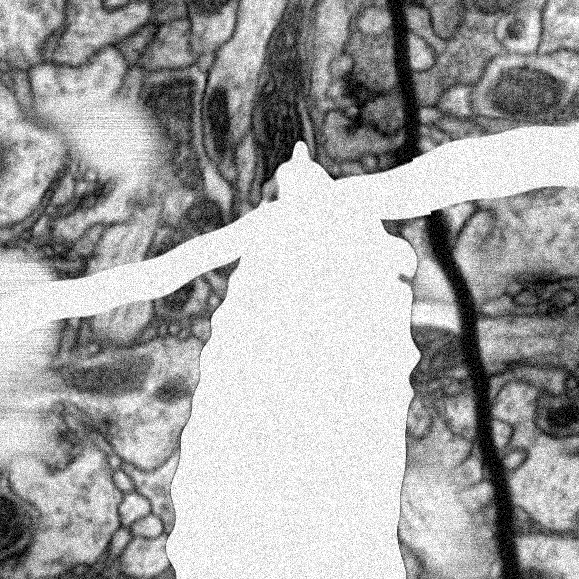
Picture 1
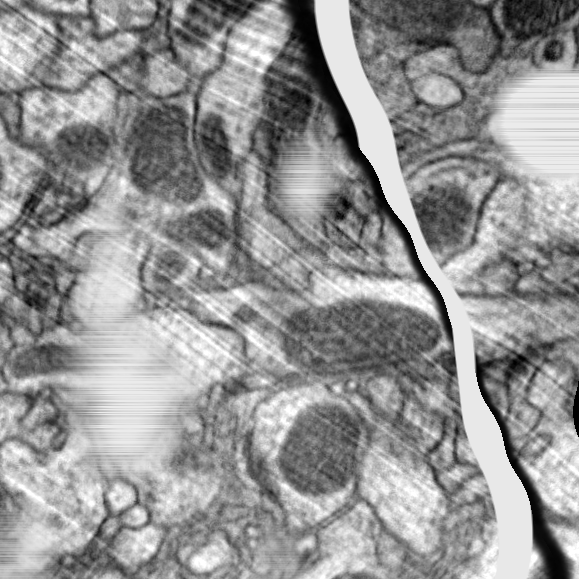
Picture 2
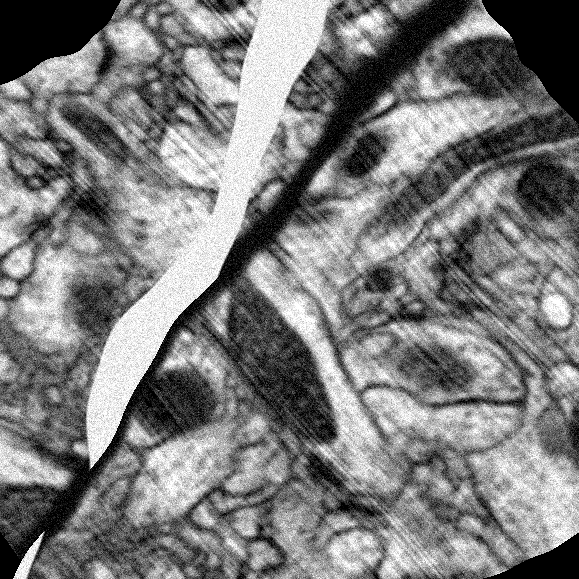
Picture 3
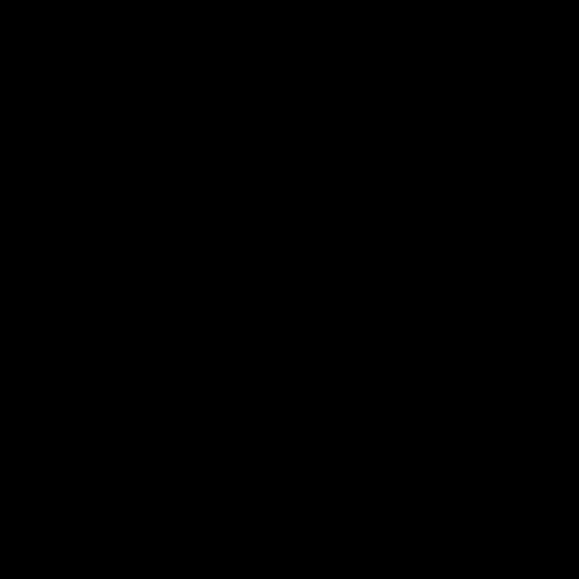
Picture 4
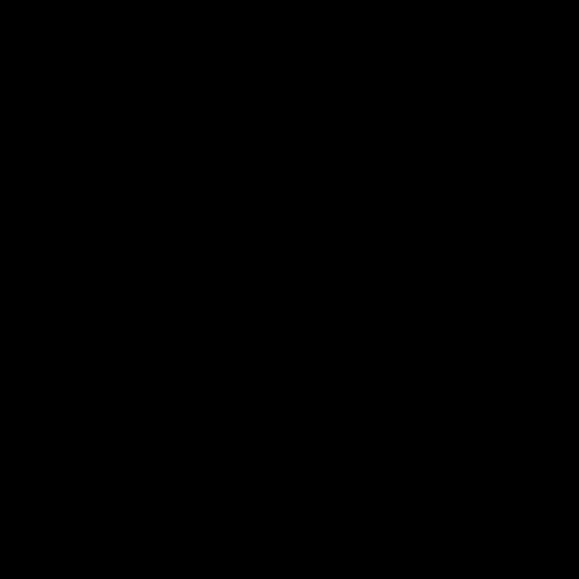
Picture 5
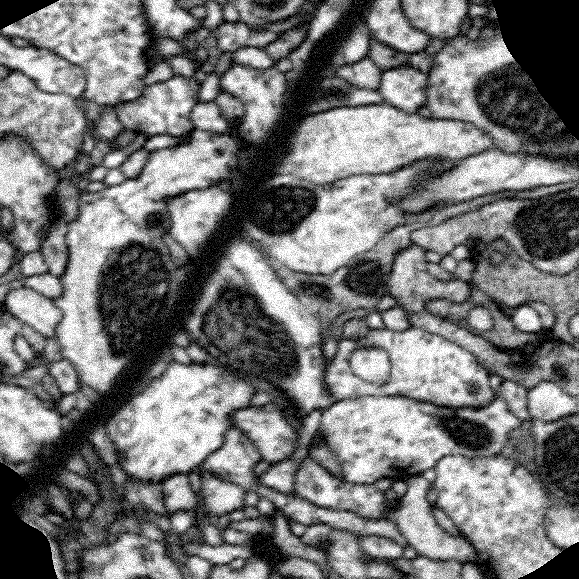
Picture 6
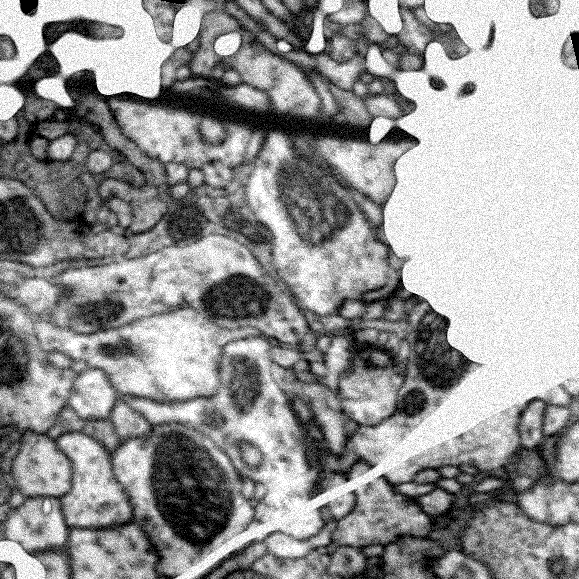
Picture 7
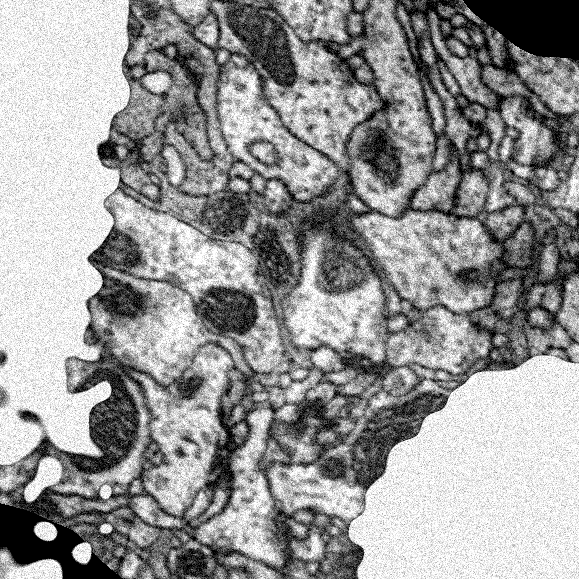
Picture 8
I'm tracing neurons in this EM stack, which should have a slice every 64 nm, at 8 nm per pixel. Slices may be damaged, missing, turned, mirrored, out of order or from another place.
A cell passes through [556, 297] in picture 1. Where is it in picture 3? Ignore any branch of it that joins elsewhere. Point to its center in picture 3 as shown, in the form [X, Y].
[468, 524]

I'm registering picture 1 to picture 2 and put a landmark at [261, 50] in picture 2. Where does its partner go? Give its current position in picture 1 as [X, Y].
[265, 18]

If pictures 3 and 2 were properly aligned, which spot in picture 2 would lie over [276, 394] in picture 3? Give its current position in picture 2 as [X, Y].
[377, 352]

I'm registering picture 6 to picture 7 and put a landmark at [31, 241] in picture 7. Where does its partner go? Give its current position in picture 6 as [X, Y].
[523, 225]

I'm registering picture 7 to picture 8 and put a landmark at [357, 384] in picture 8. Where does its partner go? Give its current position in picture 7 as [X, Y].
[388, 313]

